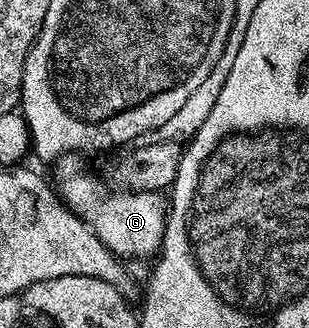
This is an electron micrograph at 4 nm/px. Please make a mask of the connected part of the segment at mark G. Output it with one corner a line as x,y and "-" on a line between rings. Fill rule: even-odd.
78,155
59,157
56,162
58,177
62,180
61,200
78,214
90,230
119,258
153,258
162,247
168,201
161,192
136,193
118,191
111,197
102,197
102,185
90,173
81,173
83,158

